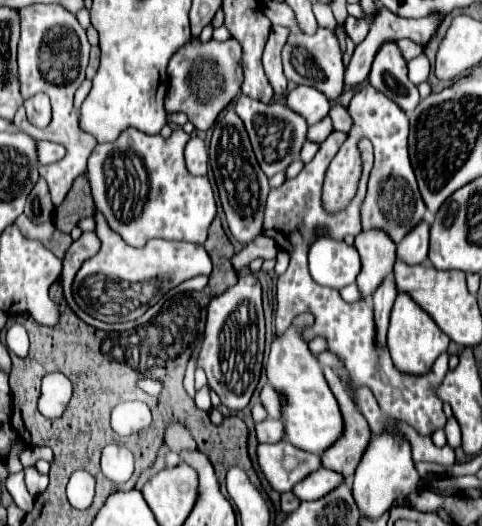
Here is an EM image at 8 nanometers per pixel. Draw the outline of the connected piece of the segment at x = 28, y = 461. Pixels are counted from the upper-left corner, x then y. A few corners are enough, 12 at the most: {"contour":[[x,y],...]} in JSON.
{"contour":[[28,447],[20,456],[24,467],[35,466],[38,459],[51,463],[50,447]]}

